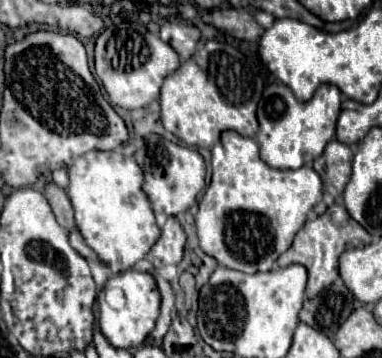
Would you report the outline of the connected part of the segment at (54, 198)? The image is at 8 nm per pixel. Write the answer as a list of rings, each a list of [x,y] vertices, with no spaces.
[[[48,181],[46,183],[46,189],[44,189],[44,195],[58,219],[58,223],[64,227],[64,229],[72,229],[74,227],[74,209],[70,205],[70,199],[66,195],[64,189],[60,189],[54,181]]]

